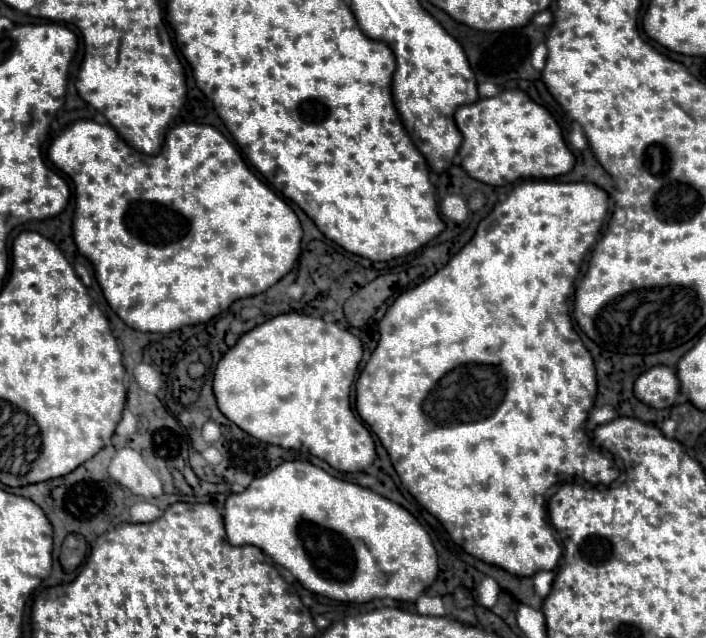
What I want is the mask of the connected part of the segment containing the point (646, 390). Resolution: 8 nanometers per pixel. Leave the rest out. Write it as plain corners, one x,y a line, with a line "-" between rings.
653,366
643,372
633,386
635,396
651,408
667,408
679,396
679,380
675,368

